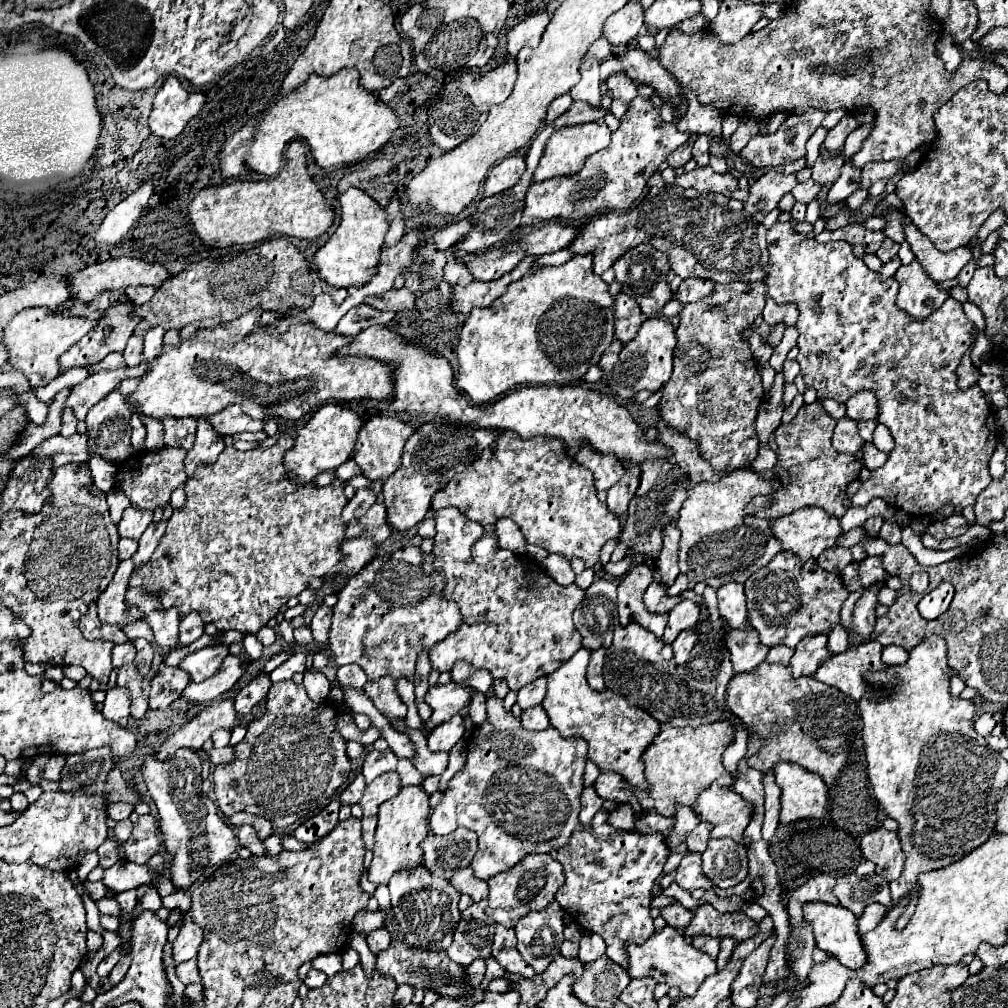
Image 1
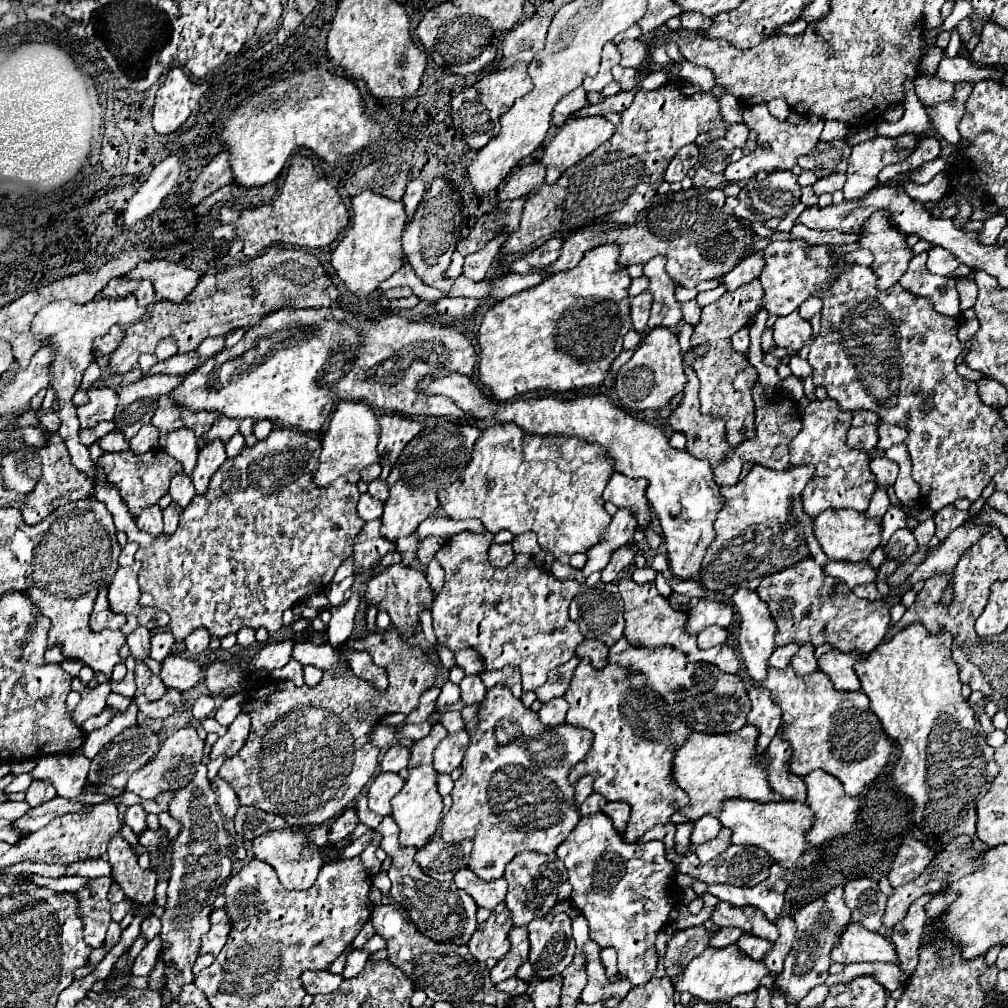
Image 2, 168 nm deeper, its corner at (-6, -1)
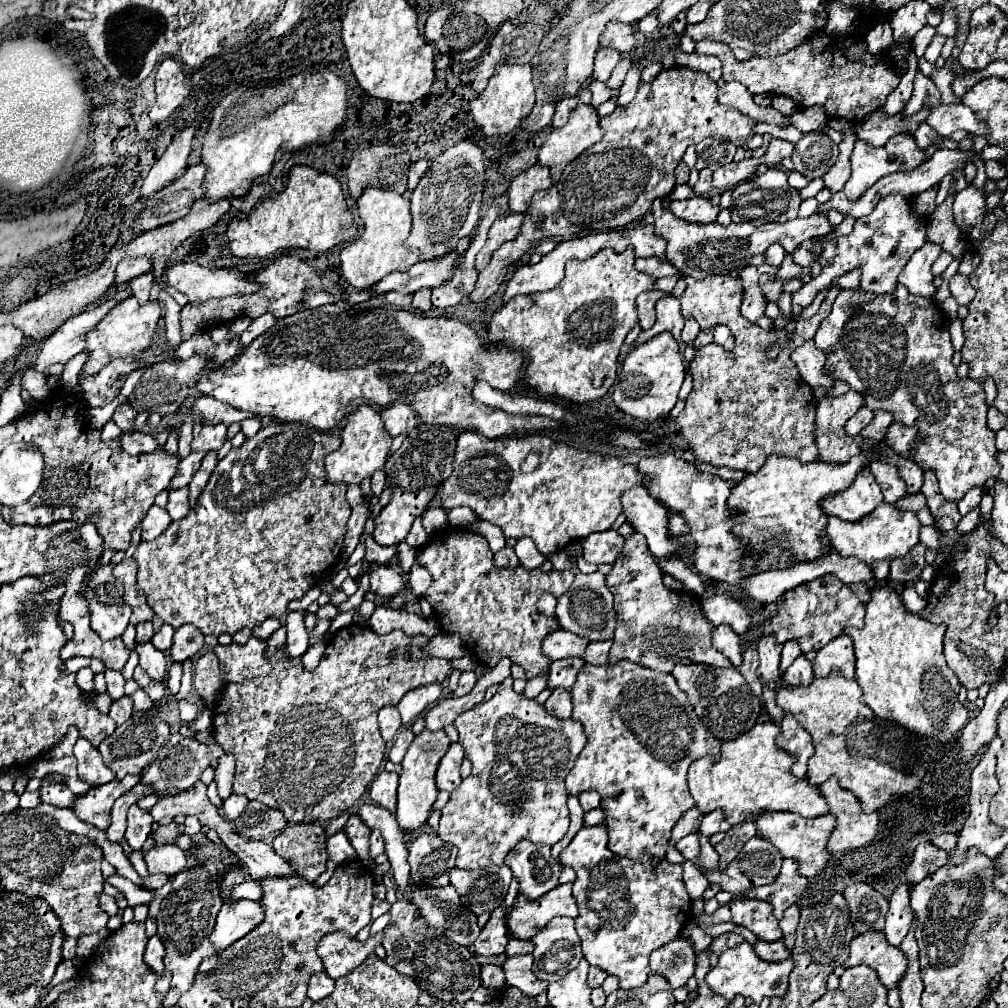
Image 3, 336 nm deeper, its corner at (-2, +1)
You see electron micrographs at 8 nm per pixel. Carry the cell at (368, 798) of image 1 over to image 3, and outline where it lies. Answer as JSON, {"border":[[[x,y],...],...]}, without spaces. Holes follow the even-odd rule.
{"border":[[[380,771],[370,785],[370,797],[376,805],[394,813],[396,787],[398,787],[398,775],[390,773],[390,771]]]}

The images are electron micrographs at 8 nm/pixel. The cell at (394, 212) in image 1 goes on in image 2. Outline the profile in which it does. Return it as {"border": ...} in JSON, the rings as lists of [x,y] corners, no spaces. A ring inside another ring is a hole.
{"border":[[[412,179],[412,181],[408,183],[406,193],[404,193],[404,197],[402,197],[402,201],[404,201],[404,205],[406,205],[408,217],[412,217],[412,215],[416,213],[416,207],[418,207],[418,203],[422,201],[422,193],[424,193],[424,191],[426,191],[426,189],[424,189],[424,181],[422,181],[422,179]]]}

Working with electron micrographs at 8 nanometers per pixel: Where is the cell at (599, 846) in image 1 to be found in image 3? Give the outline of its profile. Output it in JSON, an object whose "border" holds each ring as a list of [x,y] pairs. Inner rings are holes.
{"border":[[[606,825],[582,827],[560,853],[560,863],[576,871],[572,895],[580,909],[576,931],[584,957],[590,965],[618,975],[622,989],[642,987],[650,975],[650,953],[676,939],[684,921],[690,919],[690,897],[682,883],[682,865],[666,859],[654,865],[648,855],[638,861],[608,859]]]}

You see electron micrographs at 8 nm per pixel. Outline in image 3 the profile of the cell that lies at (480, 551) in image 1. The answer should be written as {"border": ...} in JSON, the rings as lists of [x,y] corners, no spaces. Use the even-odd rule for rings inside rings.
{"border":[[[504,547],[504,549],[496,551],[494,553],[494,563],[498,567],[518,567],[520,565],[518,563],[518,557],[516,557],[516,553],[514,553],[512,547]]]}

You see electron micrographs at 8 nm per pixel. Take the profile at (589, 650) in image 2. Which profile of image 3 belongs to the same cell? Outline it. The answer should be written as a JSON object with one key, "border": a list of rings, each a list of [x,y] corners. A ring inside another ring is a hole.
{"border":[[[556,631],[542,643],[544,653],[550,659],[564,659],[564,657],[584,657],[586,647],[590,641],[586,637],[578,637],[570,631]]]}

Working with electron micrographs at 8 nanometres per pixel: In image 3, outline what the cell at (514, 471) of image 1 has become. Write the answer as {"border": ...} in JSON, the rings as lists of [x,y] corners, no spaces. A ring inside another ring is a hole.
{"border":[[[462,431],[454,471],[442,485],[442,507],[450,511],[466,505],[478,519],[500,527],[506,537],[532,537],[538,551],[548,559],[594,531],[610,529],[622,513],[622,491],[634,485],[642,485],[642,475],[634,465],[574,449],[548,435],[486,439],[478,431]]]}

